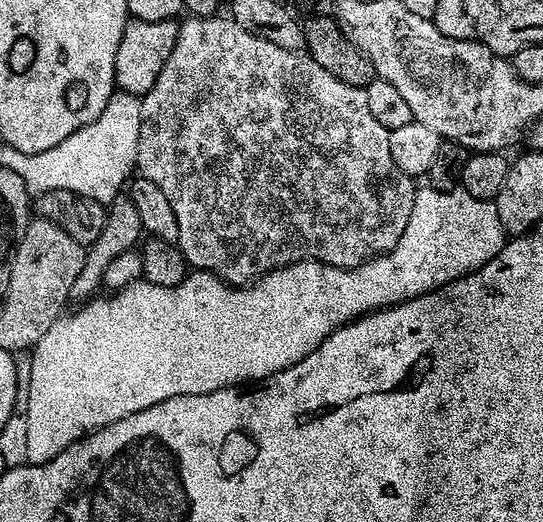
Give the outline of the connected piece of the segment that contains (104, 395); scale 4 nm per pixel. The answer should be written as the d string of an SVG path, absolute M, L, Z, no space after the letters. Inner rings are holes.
M423 186L418 189L413 198L413 214L409 214L409 222L405 226L405 234L397 238L397 246L393 246L391 252L385 252L381 256L374 256L373 259L367 260L361 266L356 268L338 268L323 264L319 260L298 260L296 264L286 264L283 268L274 268L271 272L260 276L258 280L252 281L249 285L229 285L219 276L213 275L212 272L201 270L190 271L182 282L176 287L155 286L145 279L138 279L129 286L118 289L112 293L109 298L94 297L87 303L84 303L75 314L64 314L58 320L45 330L43 337L35 343L31 356L31 373L25 376L25 400L27 396L27 417L23 420L23 452L26 463L44 464L49 462L61 450L68 448L73 442L82 440L88 432L93 432L97 428L103 428L107 424L117 422L137 410L148 409L149 406L156 405L157 402L163 402L166 398L181 397L185 394L212 393L213 390L228 387L236 387L250 382L266 381L268 376L274 372L285 370L301 358L313 354L317 346L329 334L333 334L343 324L349 324L352 320L357 320L369 312L379 312L382 308L392 308L395 304L403 304L407 300L417 298L426 292L432 292L434 288L445 286L457 278L469 275L470 272L476 272L481 266L487 263L497 255L505 243L505 233L501 226L501 218L497 218L497 206L489 200L473 198L469 193L462 190L454 192L442 192L430 186Z

